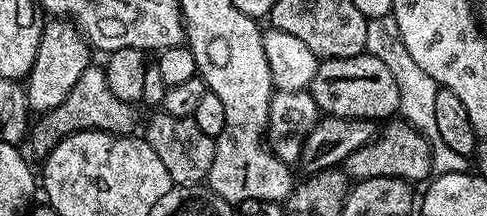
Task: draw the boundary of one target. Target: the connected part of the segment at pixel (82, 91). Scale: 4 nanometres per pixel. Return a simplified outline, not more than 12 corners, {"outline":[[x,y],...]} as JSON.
{"outline":[[88,65],[29,131],[46,157],[77,131],[134,132],[128,100]]}

